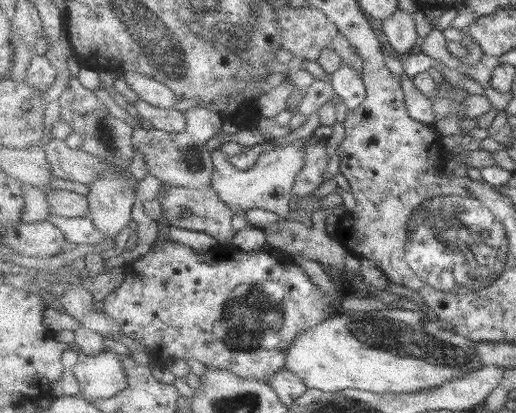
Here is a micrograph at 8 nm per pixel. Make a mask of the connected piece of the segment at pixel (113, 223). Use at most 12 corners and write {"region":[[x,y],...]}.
{"region":[[71,78],[60,117],[108,165],[89,187],[107,237],[132,221],[135,127]]}

